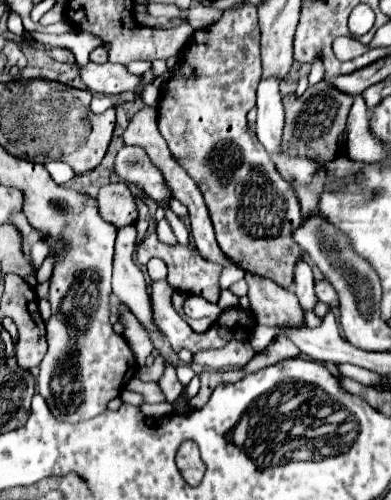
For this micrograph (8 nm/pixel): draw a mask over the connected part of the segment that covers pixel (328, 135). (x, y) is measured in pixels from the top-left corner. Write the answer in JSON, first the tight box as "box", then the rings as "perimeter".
{"box":[284,80,354,160],"perimeter":[[[326,80],[308,88],[302,98],[296,98],[294,94],[286,96],[284,98],[286,152],[294,152],[296,156],[314,156],[316,160],[332,160],[334,154],[338,154],[338,150],[342,148],[342,132],[352,102],[354,102],[352,96],[342,96],[342,92],[334,92],[334,88],[330,88]]]}

